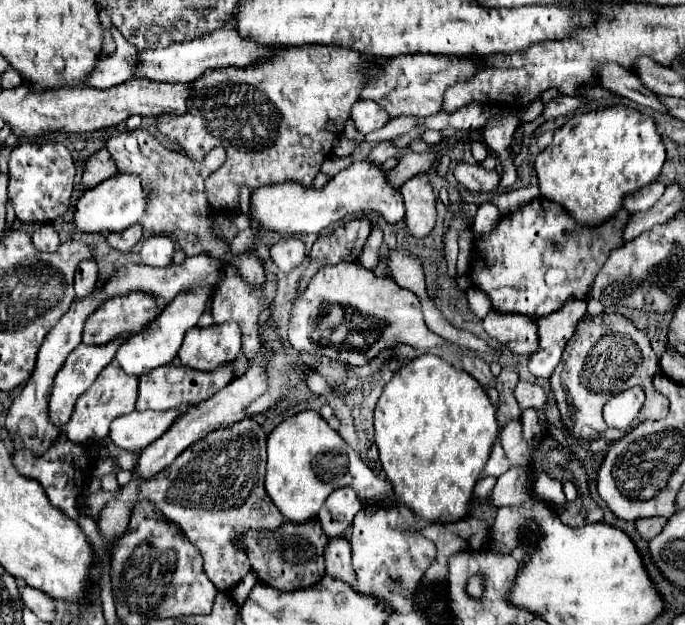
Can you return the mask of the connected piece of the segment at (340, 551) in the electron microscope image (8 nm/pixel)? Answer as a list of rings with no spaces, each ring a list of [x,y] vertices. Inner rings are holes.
[[[344,535],[328,539],[326,551],[324,551],[326,573],[330,577],[342,579],[346,583],[354,583],[354,569],[352,569],[350,555],[352,555],[350,553],[350,541]]]

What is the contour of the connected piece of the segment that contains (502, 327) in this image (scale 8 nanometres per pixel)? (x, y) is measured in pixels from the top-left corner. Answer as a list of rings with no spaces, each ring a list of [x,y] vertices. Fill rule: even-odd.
[[[492,309],[484,317],[484,329],[492,339],[498,339],[512,353],[530,357],[538,351],[536,321],[526,319],[526,315],[498,315],[498,311]]]

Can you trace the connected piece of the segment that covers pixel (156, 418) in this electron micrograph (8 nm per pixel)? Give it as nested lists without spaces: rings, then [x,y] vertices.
[[[188,405],[168,411],[134,411],[130,415],[122,415],[110,425],[110,439],[120,449],[138,451],[164,435],[184,411],[188,411]]]

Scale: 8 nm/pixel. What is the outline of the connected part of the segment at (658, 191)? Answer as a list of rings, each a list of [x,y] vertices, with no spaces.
[[[654,181],[654,183],[650,183],[650,185],[642,187],[640,191],[634,191],[634,193],[630,193],[630,195],[626,195],[624,201],[622,201],[622,207],[624,207],[628,213],[646,211],[646,209],[650,209],[650,207],[662,197],[664,189],[666,189],[666,187],[664,187],[660,181]]]

